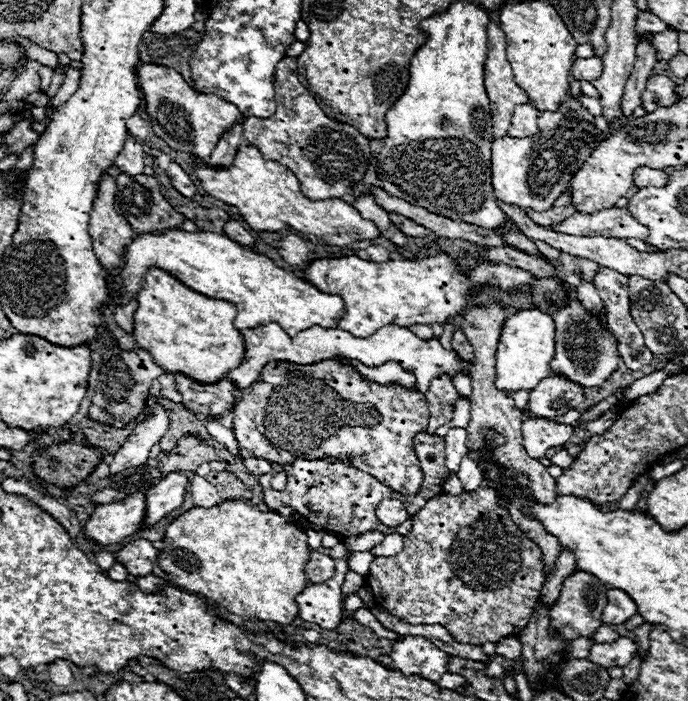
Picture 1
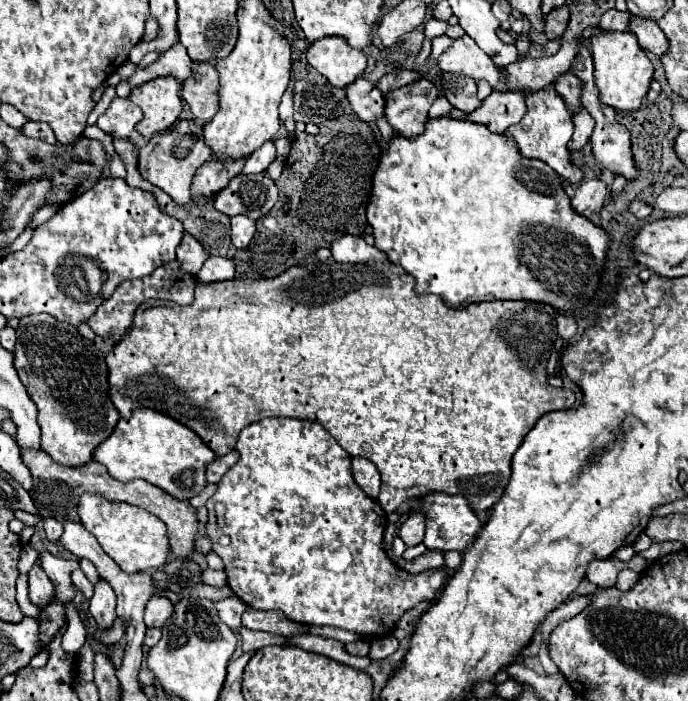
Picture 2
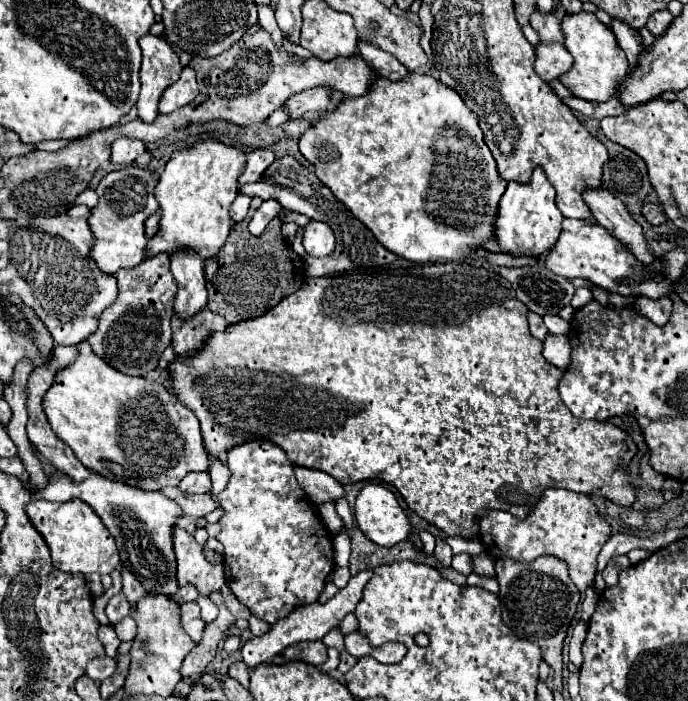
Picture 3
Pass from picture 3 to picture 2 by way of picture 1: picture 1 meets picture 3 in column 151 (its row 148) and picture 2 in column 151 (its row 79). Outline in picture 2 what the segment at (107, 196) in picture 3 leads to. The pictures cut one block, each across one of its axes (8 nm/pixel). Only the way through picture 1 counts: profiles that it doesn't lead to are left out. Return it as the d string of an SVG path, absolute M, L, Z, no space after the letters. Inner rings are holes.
M178 120L170 130L154 134L138 152L138 168L148 182L168 192L176 204L186 204L190 200L190 186L194 172L212 158L210 146L204 142L202 126L196 120Z

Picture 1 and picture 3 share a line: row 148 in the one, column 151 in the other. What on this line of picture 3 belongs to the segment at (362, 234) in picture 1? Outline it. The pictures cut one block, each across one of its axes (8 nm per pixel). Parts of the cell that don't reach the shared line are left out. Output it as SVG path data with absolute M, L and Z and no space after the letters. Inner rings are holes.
M214 140L174 152L154 188L154 196L160 204L160 230L148 240L146 258L160 252L172 256L178 250L192 250L202 260L218 254L232 228L228 208L238 196L236 180L244 170L244 156L242 150Z

